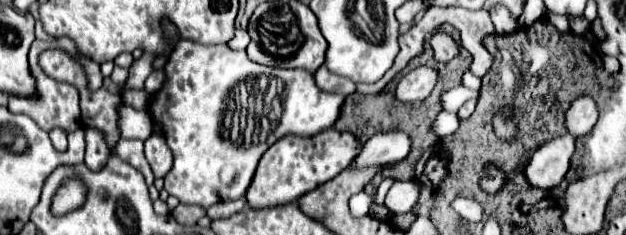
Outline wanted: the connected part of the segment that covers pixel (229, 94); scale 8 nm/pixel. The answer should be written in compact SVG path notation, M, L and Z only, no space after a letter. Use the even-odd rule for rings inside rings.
M179 41L175 51L171 53L167 65L165 65L165 73L167 73L167 81L163 85L163 89L159 93L153 95L151 99L151 107L149 107L149 113L151 113L151 119L155 123L159 123L165 131L165 137L167 137L167 145L173 153L173 167L171 171L165 175L165 189L169 195L177 197L181 203L185 205L201 205L201 207L211 207L219 201L229 201L229 199L239 199L241 195L245 195L253 175L255 175L255 169L257 169L257 163L259 163L259 157L263 155L263 151L267 151L267 147L271 143L275 143L275 139L283 137L283 135L299 135L299 137L311 137L323 129L329 129L335 125L337 117L339 117L339 109L341 109L341 103L343 103L343 95L339 93L329 93L329 91L321 91L317 85L315 85L315 79L313 79L313 73L305 71L305 69L279 69L279 67L267 67L267 65L259 65L259 63L253 63L245 51L231 51L227 49L227 45L215 45L215 47L201 47L201 43L195 43L195 41Z

